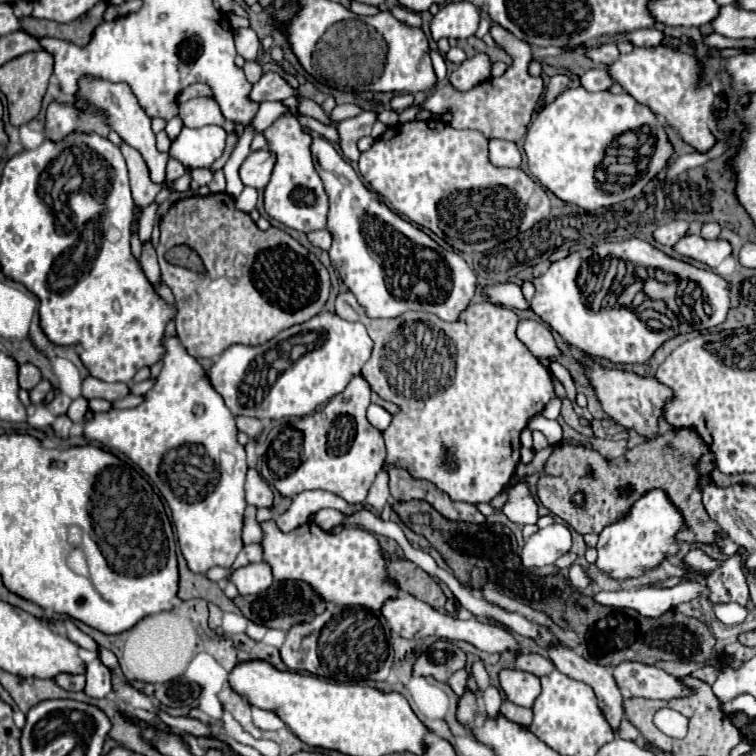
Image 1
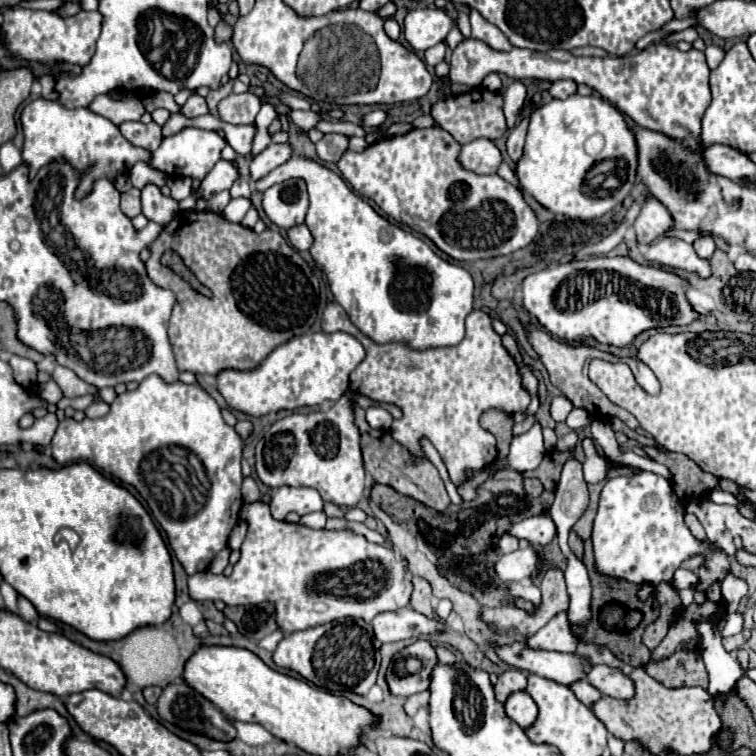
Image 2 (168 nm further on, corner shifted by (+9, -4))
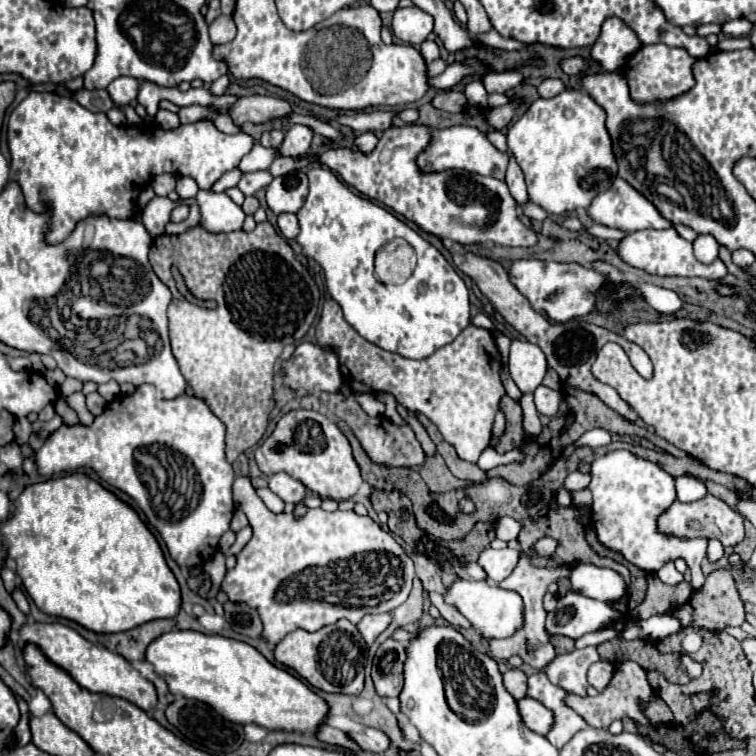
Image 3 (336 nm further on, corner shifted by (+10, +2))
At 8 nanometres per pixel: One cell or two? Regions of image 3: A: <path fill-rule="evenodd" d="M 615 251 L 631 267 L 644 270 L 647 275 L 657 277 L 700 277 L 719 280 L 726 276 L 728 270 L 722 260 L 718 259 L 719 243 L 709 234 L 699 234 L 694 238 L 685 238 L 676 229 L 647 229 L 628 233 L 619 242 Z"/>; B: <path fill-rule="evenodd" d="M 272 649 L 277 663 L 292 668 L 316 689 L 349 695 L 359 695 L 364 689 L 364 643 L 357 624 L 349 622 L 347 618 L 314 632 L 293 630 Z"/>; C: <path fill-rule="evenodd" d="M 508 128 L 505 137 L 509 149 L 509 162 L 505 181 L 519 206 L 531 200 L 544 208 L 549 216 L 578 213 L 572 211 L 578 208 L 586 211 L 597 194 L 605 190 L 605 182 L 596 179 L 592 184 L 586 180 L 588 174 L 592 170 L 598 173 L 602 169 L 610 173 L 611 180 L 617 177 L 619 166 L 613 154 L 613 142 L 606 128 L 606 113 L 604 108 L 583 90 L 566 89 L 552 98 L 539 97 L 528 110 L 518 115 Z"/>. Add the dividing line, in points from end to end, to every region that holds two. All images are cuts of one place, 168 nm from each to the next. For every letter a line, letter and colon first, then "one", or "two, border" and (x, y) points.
A: two, border (692, 239), (692, 252), (699, 261), (709, 263), (717, 259)
B: one
C: two, border (509, 153), (515, 158), (523, 174), (529, 199)

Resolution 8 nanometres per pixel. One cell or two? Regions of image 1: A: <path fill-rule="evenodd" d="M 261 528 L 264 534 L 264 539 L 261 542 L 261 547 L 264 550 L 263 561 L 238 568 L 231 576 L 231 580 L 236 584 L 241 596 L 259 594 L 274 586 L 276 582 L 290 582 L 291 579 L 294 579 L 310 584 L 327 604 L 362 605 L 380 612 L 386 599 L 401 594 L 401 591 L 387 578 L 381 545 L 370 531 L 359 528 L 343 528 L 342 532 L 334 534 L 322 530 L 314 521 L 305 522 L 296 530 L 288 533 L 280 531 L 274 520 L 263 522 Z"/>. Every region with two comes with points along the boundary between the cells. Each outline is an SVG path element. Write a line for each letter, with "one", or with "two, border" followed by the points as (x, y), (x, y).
A: two, border (262, 561), (265, 561), (271, 567), (271, 574), (276, 581)

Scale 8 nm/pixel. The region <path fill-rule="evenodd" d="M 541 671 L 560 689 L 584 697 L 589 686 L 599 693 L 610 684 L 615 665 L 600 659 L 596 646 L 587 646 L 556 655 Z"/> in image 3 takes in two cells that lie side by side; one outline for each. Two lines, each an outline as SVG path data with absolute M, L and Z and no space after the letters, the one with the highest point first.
M587 646L567 654L556 655L541 671L552 684L560 686L560 689L584 697L589 687L587 680L589 667L600 660L596 646Z
M600 660L599 662L594 662L592 666L589 667L587 673L587 680L589 686L596 688L599 692L602 692L608 684L610 684L613 674L615 671L615 665L607 660Z

